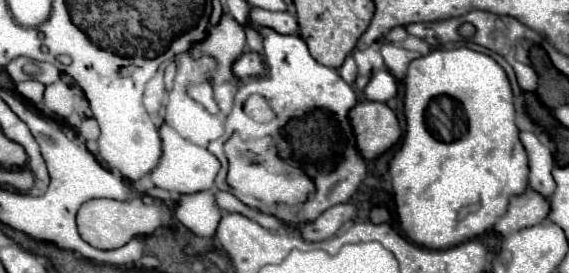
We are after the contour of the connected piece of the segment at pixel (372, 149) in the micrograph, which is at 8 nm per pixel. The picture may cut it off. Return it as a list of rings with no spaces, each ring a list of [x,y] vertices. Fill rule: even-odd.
[[[360,102],[350,110],[350,120],[364,158],[376,158],[400,138],[396,114],[382,102]]]

